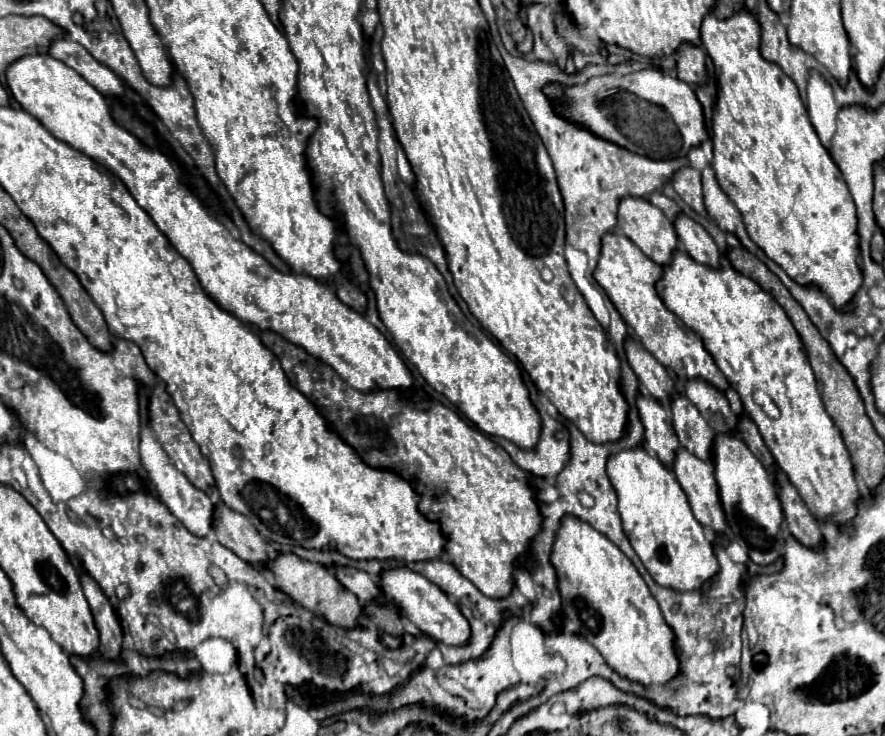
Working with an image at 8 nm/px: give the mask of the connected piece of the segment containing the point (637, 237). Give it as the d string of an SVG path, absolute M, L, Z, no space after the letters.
M624 197L618 207L618 227L626 233L628 239L632 239L642 249L642 253L648 259L652 259L654 263L658 263L662 267L670 263L670 259L676 251L676 245L678 245L676 231L674 231L672 223L666 219L666 215L658 207L654 207L648 199Z

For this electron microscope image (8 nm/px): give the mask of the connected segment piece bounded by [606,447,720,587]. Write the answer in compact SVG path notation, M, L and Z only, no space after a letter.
M636 447L612 455L606 473L618 495L618 513L624 533L658 585L676 587L676 583L694 581L694 587L700 587L718 575L720 565L714 547L706 541L704 527L694 519L686 495L680 491L674 473L666 465L644 447Z

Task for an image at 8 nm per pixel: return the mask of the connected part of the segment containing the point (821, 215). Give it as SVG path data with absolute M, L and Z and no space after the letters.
M740 11L728 19L708 15L702 23L700 35L718 75L720 99L712 117L712 169L722 191L740 211L748 237L766 253L768 259L784 269L784 273L798 285L812 285L826 293L836 307L846 307L862 287L862 271L856 263L860 253L856 207L840 169L820 143L810 123L808 111L798 95L798 87L776 63L762 57L760 25L750 13Z

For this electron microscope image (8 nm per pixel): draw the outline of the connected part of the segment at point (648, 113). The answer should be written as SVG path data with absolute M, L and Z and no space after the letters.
M642 69L626 77L596 77L574 87L550 85L546 93L556 101L556 109L564 117L584 121L598 137L650 159L668 159L668 153L672 159L686 157L692 147L708 139L704 111L692 87L656 69Z

